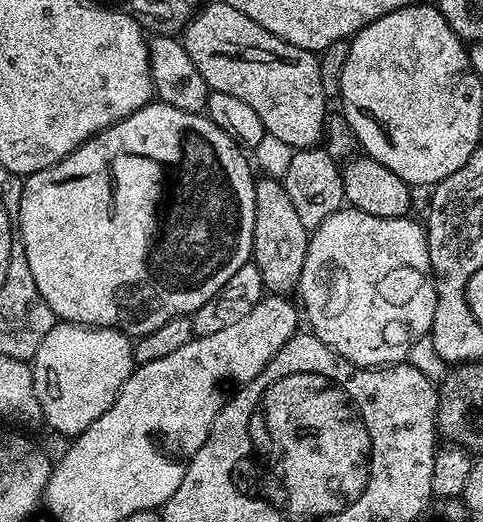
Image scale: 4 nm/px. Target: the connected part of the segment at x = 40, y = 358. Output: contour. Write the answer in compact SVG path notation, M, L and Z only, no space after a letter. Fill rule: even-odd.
M56 322L55 327L45 333L45 341L41 341L30 364L37 401L41 401L43 410L43 423L68 437L85 433L85 429L89 429L89 425L93 425L93 421L113 405L117 393L121 393L136 366L132 336L111 327L83 327L79 323Z

